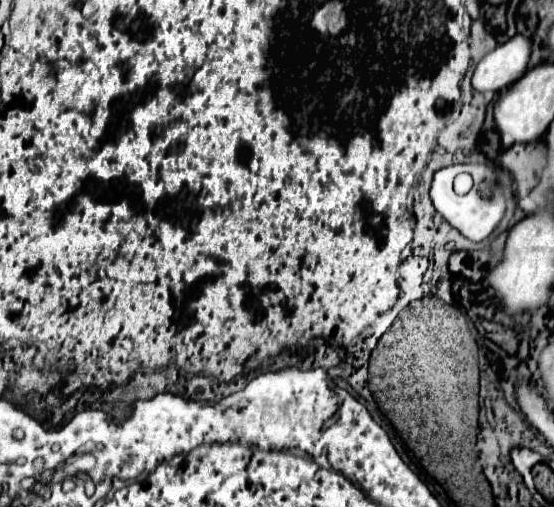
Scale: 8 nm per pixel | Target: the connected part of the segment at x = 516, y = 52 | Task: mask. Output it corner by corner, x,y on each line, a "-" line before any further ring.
516,33
510,41
498,45
476,65
472,87
484,93
484,91
500,91
512,85
526,73
530,53
532,53
530,39

